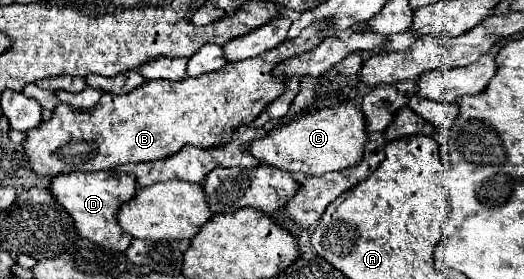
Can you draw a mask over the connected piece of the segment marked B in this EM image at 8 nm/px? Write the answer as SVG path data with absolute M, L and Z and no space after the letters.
M287 40L281 46L267 50L265 54L259 54L257 58L225 64L221 70L203 74L199 78L185 78L181 82L151 80L123 96L103 94L99 104L87 112L73 110L67 104L57 104L49 122L41 122L39 128L29 130L25 134L23 148L25 148L25 154L29 156L29 168L39 176L53 178L65 172L77 172L77 170L93 172L93 170L109 170L129 162L161 160L179 152L187 144L197 148L207 148L207 150L225 146L227 142L231 142L231 136L239 126L249 126L263 112L263 108L271 104L275 96L279 96L285 90L283 80L271 76L271 70L281 60L287 60L295 54L297 50L293 42Z

